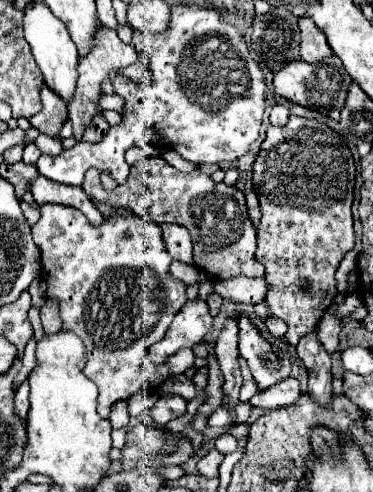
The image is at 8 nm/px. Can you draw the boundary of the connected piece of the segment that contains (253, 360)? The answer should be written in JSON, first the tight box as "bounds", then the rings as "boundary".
{"bounds":[239,314,291,390],"boundary":[[[247,314],[239,318],[239,354],[247,360],[259,390],[267,390],[291,376],[289,356],[263,340]]]}

